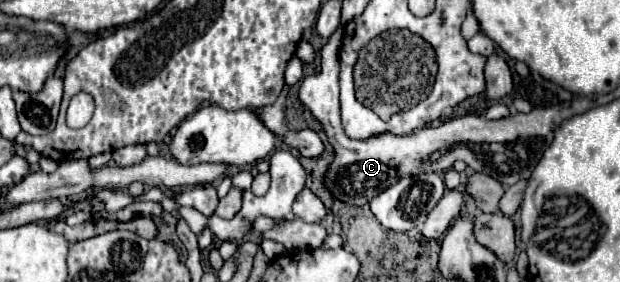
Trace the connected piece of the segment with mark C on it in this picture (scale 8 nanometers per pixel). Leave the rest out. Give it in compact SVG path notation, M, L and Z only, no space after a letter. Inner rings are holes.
M343 27L329 39L323 47L321 55L321 73L317 77L305 77L301 81L299 99L313 113L313 117L325 129L329 143L333 145L333 161L325 171L325 187L333 193L333 199L351 203L361 207L369 203L373 197L395 185L401 177L419 175L419 173L445 173L453 167L453 163L465 161L473 171L487 173L493 179L501 181L505 187L517 183L519 179L529 179L543 153L553 141L555 129L563 119L569 119L575 113L591 109L595 105L593 97L577 97L571 103L571 113L561 111L561 107L537 107L531 113L515 113L499 121L481 119L477 115L465 115L457 119L449 119L439 127L423 127L405 135L395 135L391 131L371 135L369 139L357 141L345 135L339 121L339 45L341 45Z

